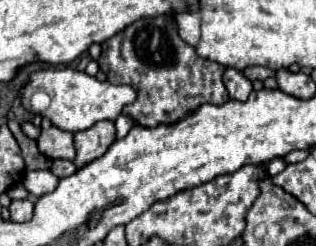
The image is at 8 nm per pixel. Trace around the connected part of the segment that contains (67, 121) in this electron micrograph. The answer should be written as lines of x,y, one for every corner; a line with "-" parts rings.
63,67
63,69
43,69
31,75
29,85
23,87
23,107
31,109
31,97
43,91
51,97
49,107
43,111
43,115
47,119
51,119
51,123
63,131
85,131
91,129
95,123
99,121
115,121
123,107
133,103
137,99
137,93
133,87
129,85
113,85
109,81
97,81
95,77
81,73
77,69
71,67

